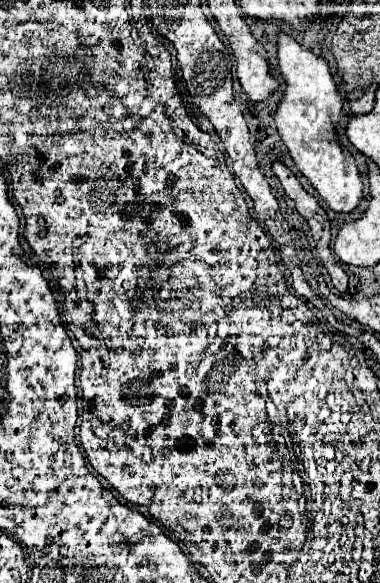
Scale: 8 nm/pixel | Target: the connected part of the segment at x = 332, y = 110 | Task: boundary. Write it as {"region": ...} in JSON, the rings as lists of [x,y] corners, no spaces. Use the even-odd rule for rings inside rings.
{"region":[[[279,32],[279,36],[277,36],[277,60],[279,60],[279,74],[285,80],[283,98],[275,110],[275,124],[277,124],[277,132],[279,132],[281,140],[285,142],[295,166],[313,184],[313,188],[319,192],[319,196],[327,202],[327,206],[331,210],[335,210],[335,212],[355,210],[361,196],[363,196],[363,182],[361,182],[361,176],[357,172],[355,160],[351,158],[351,154],[345,154],[341,150],[341,146],[337,144],[337,138],[335,138],[335,124],[339,120],[343,100],[337,92],[337,86],[333,82],[333,76],[329,72],[325,58],[303,48],[293,36]]]}

